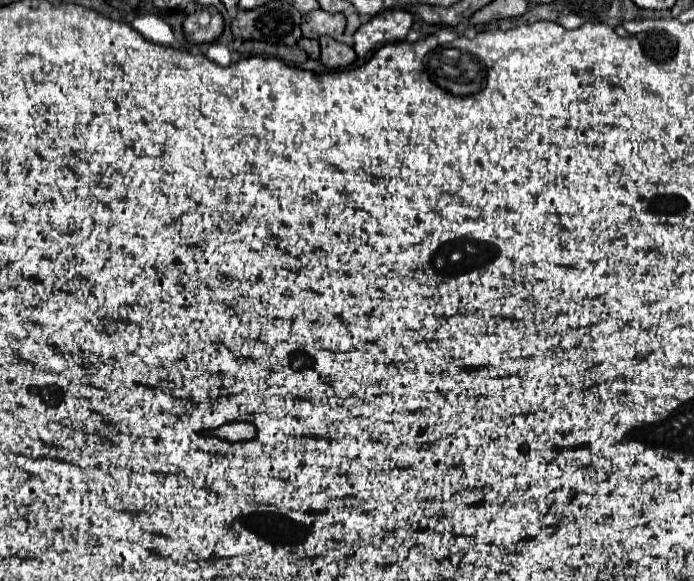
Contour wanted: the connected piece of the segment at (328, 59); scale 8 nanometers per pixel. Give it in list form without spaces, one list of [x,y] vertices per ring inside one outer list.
[[[319,38],[321,42],[321,62],[327,70],[339,70],[339,68],[347,68],[357,60],[357,54],[351,46],[341,44],[333,38]]]

